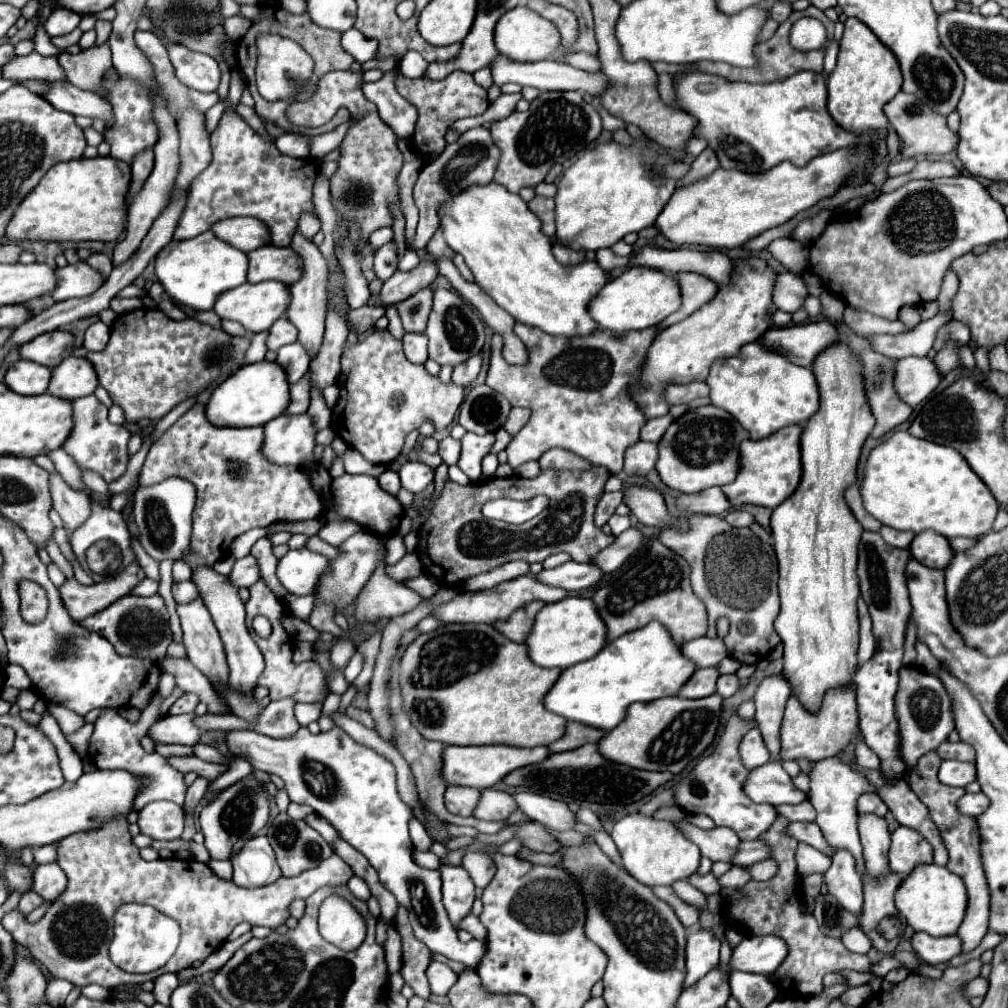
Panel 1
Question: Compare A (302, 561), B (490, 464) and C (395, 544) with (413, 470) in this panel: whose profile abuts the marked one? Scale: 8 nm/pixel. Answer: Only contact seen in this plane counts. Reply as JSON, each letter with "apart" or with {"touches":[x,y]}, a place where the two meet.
{"A":"apart","B":"apart","C":"apart"}

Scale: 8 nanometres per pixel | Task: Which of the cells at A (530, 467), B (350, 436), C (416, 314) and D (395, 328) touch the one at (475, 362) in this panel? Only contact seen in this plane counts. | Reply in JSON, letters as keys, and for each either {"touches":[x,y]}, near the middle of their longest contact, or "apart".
{"A":"apart","B":{"touches":[458,384]},"C":"apart","D":"apart"}

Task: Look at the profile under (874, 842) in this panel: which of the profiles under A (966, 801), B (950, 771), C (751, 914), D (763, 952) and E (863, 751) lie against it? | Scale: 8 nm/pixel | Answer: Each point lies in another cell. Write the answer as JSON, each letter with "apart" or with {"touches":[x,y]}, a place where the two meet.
{"A":"apart","B":"apart","C":"apart","D":"apart","E":"apart"}

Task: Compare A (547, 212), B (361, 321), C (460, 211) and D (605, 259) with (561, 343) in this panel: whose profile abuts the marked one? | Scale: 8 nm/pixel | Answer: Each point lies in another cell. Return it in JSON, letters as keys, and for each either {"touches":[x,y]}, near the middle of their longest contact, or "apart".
{"A":"apart","B":"apart","C":{"touches":[555,335]},"D":"apart"}

